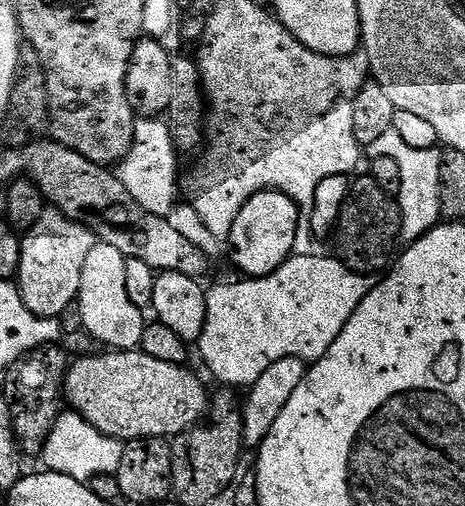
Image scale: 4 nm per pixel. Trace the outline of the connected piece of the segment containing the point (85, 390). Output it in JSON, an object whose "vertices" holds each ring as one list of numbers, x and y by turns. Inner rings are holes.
{"vertices":[[109,349,104,353,78,358,68,370,63,394,68,406,85,418,99,433,120,441,164,439,184,435,206,418,211,407,211,394,209,395,208,389,201,384,200,377,188,371,188,366,155,361,155,357,147,357,140,349]]}

